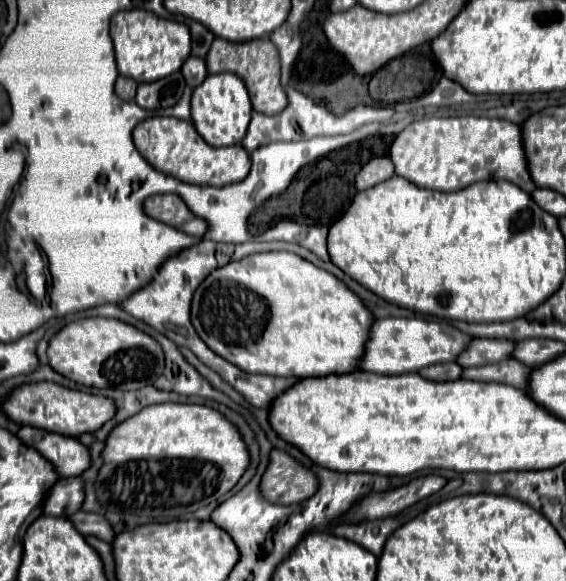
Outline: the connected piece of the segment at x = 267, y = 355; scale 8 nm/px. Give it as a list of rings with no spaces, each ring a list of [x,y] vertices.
[[[294,252],[252,254],[240,262],[226,264],[208,274],[192,298],[192,324],[204,344],[250,374],[322,378],[330,374],[350,374],[360,370],[368,328],[374,314],[362,298],[334,274],[314,266]]]

